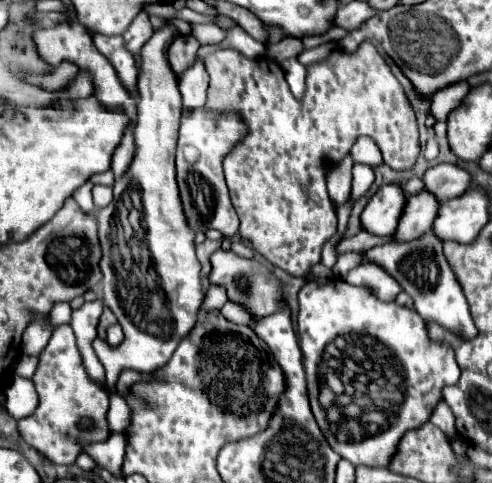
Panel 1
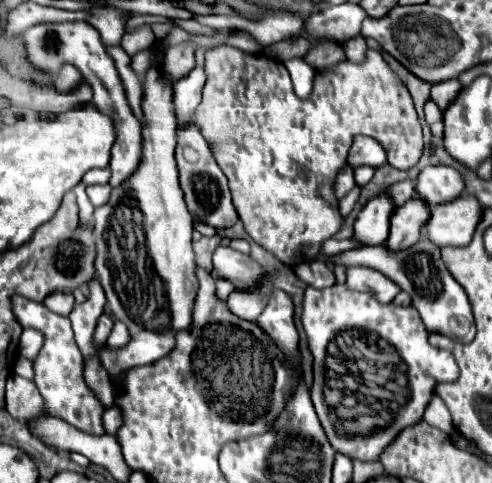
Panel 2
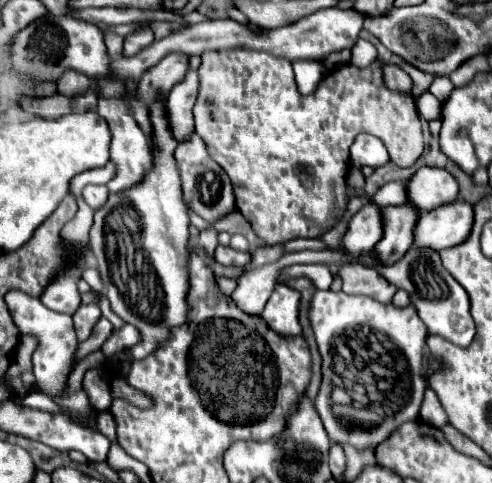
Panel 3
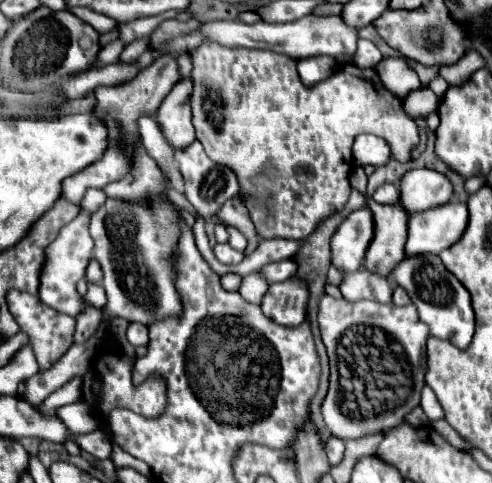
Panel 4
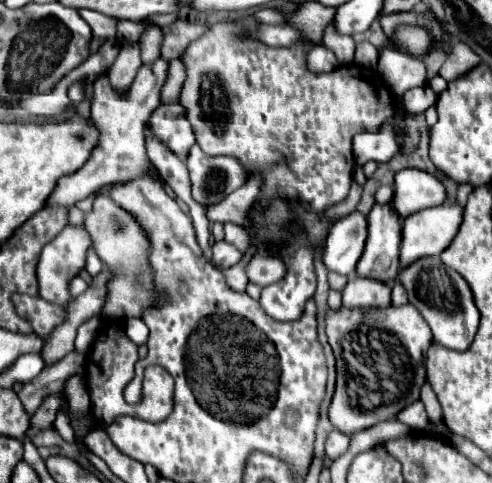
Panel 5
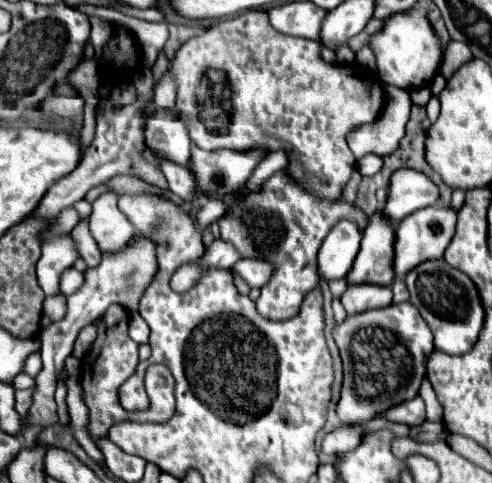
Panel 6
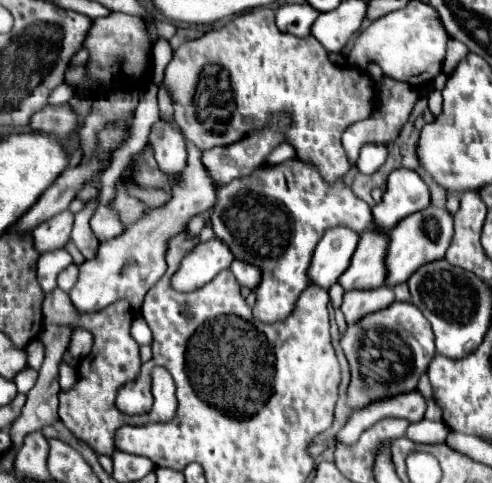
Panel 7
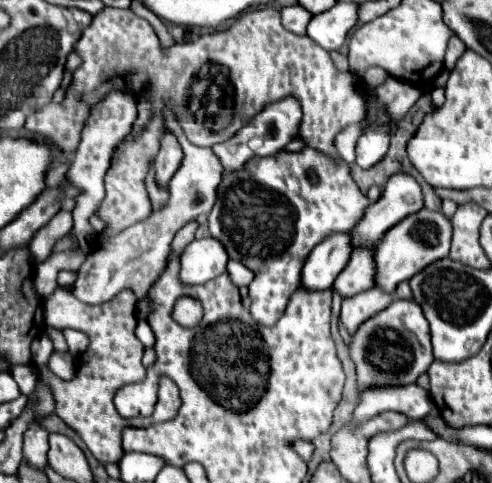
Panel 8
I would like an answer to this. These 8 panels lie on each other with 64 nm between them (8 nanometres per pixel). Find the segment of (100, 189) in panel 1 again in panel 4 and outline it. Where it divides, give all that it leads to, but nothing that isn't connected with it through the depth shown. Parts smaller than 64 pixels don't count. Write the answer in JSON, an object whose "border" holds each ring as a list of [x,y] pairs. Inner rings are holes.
{"border":[[[90,188],[90,190],[86,192],[86,196],[82,198],[80,206],[82,206],[82,208],[88,208],[88,212],[94,212],[94,210],[100,206],[100,202],[104,202],[104,200],[106,200],[106,194],[104,194],[102,190]]]}

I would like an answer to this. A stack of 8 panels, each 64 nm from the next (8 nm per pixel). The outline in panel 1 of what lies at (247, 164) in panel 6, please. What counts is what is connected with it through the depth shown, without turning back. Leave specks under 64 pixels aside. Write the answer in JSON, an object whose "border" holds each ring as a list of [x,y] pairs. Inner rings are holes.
{"border":[[[196,108],[192,112],[182,114],[178,148],[176,148],[176,170],[178,170],[178,186],[184,214],[194,232],[206,228],[216,228],[226,236],[238,232],[238,216],[226,188],[222,158],[240,138],[240,126],[246,124],[236,114],[214,114],[204,108]]]}

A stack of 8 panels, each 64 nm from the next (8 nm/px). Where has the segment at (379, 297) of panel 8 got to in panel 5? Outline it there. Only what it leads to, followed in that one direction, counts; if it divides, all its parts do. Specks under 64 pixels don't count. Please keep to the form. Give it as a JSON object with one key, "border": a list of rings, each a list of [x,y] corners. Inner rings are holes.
{"border":[[[350,276],[344,292],[342,292],[342,304],[346,308],[366,308],[366,306],[390,306],[390,292],[392,286],[378,282],[378,280],[368,280],[368,278],[358,278]]]}

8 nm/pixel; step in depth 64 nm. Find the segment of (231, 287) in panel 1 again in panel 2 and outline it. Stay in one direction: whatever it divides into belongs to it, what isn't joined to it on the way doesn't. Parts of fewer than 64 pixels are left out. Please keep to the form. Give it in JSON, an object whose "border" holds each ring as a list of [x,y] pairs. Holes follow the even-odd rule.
{"border":[[[218,246],[214,252],[214,278],[228,278],[236,288],[248,288],[264,274],[262,266],[248,254],[236,252],[230,246]]]}

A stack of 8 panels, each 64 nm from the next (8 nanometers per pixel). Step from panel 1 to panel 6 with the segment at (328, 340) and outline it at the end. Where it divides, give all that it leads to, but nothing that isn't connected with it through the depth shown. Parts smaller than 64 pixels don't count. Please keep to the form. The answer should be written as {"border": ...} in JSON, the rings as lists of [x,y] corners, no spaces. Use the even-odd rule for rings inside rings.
{"border":[[[410,302],[348,316],[334,328],[334,340],[344,362],[342,396],[336,408],[344,424],[370,420],[382,410],[414,398],[426,374],[426,360],[430,352],[434,352],[432,330]],[[372,328],[382,328],[384,334],[380,336],[380,332],[374,332],[370,340],[364,340],[364,332]]]}

